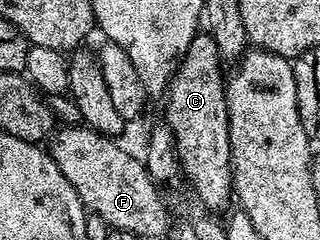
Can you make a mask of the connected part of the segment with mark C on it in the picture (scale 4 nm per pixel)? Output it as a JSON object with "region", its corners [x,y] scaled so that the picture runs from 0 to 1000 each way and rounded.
{"region":[[[650,138],[609,146],[600,188],[531,325],[519,371],[519,479],[513,508],[544,558],[544,621],[556,638],[556,679],[569,692],[575,746],[594,758],[609,796],[616,842],[659,883],[691,883],[691,863],[725,829],[731,708],[719,683],[719,554],[700,554],[700,513],[688,538],[688,371],[675,304],[700,304],[700,250],[681,225],[675,171]]]}

